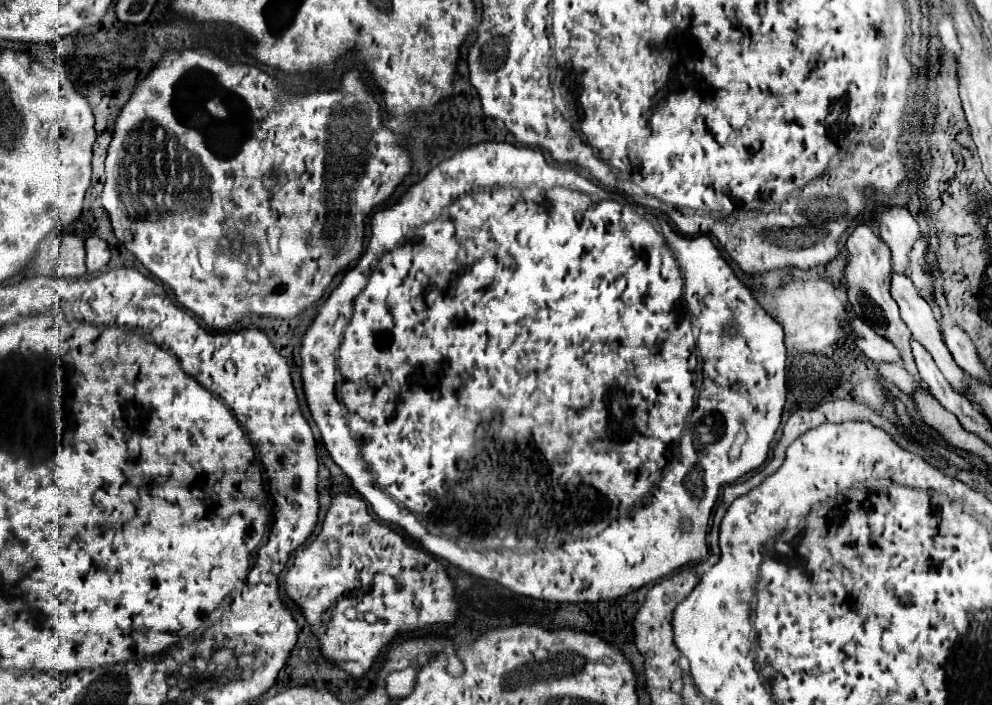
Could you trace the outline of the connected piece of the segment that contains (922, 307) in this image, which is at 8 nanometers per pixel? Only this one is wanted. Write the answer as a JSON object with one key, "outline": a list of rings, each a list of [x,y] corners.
{"outline":[[[892,272],[890,292],[892,292],[892,298],[896,300],[896,304],[898,304],[898,308],[900,308],[900,316],[902,316],[902,320],[904,320],[904,324],[906,324],[906,326],[910,328],[910,332],[912,332],[912,338],[918,340],[918,342],[932,354],[936,366],[940,368],[940,372],[944,374],[944,378],[950,382],[950,386],[952,386],[956,392],[964,394],[964,392],[966,392],[966,382],[964,382],[962,370],[960,370],[960,366],[954,362],[952,354],[950,354],[948,348],[946,348],[946,344],[942,342],[942,334],[940,334],[940,330],[938,330],[938,320],[934,318],[934,312],[932,312],[930,304],[918,294],[916,286],[912,284],[912,280],[910,280],[906,274]]]}

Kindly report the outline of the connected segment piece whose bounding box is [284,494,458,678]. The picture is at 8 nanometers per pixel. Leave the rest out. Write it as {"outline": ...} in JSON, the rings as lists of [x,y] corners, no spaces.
{"outline":[[[336,494],[326,512],[318,540],[296,552],[294,566],[288,570],[284,584],[288,596],[302,606],[306,620],[312,624],[312,632],[318,638],[328,640],[332,646],[328,654],[332,654],[334,664],[350,672],[354,678],[362,678],[380,650],[388,646],[400,630],[414,630],[430,624],[454,624],[458,604],[454,602],[454,584],[444,568],[434,556],[406,544],[406,540],[390,526],[368,516],[366,504],[360,498]]]}

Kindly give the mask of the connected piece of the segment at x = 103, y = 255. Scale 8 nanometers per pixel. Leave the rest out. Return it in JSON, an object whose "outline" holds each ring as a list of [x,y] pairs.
{"outline":[[[90,236],[86,238],[86,268],[90,274],[100,272],[110,260],[110,248],[106,244],[106,240],[98,238],[98,236]]]}

